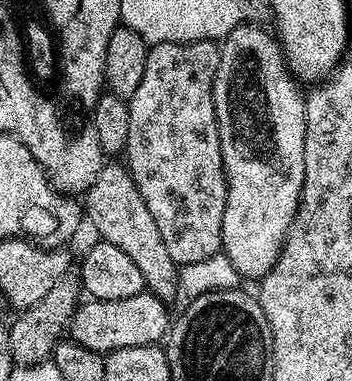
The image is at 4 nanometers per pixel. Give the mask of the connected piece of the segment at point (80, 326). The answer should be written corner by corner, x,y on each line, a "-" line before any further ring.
149,292
128,296
128,300
86,300
74,311
68,334
84,348
99,352
153,346
165,339
172,325
172,314
166,309
167,303

